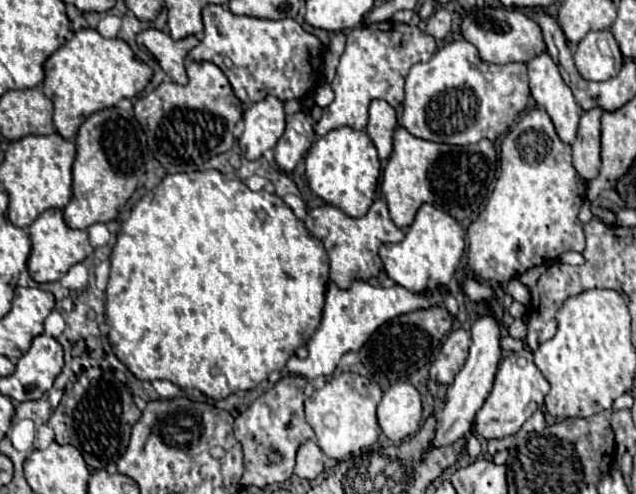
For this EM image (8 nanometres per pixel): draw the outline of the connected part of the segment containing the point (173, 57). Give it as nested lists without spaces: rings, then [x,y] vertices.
[[[144,29],[138,33],[136,43],[146,47],[156,61],[160,63],[162,71],[178,85],[186,85],[186,69],[184,69],[184,59],[192,47],[198,45],[198,39],[194,35],[174,41],[170,35],[158,31],[158,29]]]

